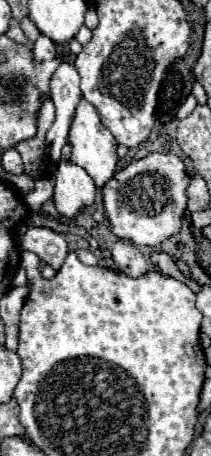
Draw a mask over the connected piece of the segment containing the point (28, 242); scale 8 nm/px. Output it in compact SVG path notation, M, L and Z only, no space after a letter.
M29 228L27 234L17 240L17 246L21 252L35 252L41 262L53 266L55 270L61 268L69 254L65 238L51 228Z

